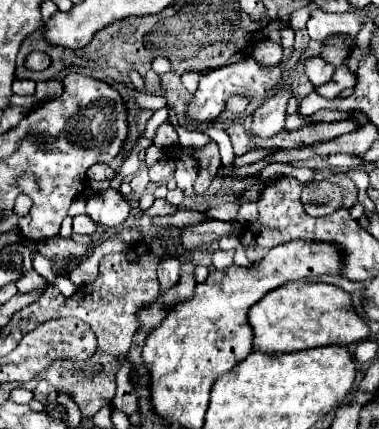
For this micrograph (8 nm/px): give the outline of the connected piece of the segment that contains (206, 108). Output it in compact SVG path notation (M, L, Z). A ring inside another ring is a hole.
M244 58L242 62L236 64L226 64L224 68L216 68L204 76L200 76L200 86L188 106L188 116L194 118L196 122L212 122L220 116L220 112L224 110L224 102L228 96L240 94L240 96L248 96L252 100L262 100L268 96L268 92L272 92L272 88L276 88L276 84L280 82L280 74L282 66L276 68L264 68L260 64L256 64L254 58Z

